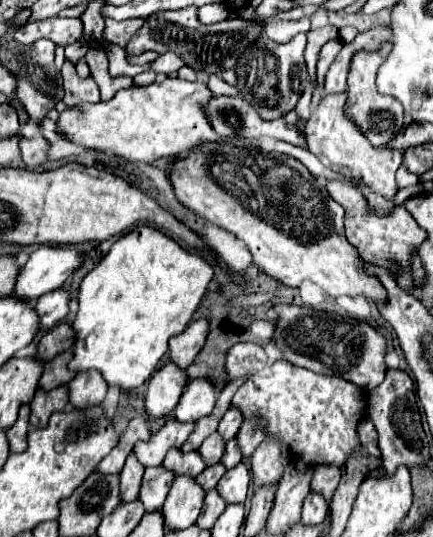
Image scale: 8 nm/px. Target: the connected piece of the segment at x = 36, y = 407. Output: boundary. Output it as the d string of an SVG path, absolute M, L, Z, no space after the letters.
M67 385L55 387L51 391L45 391L45 389L39 387L35 397L33 397L33 401L31 401L31 417L29 417L31 427L47 425L49 415L53 415L57 411L63 411L67 403L69 403L69 389L67 389Z

